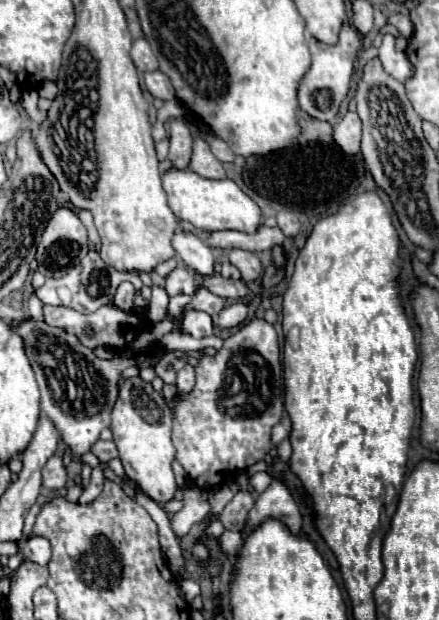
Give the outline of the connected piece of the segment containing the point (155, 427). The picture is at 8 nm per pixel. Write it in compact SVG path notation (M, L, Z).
M139 376L127 378L119 388L119 398L111 412L111 432L113 442L117 444L119 458L123 462L125 474L139 484L139 488L157 504L173 500L177 482L171 470L175 460L175 446L171 442L171 410L165 404L165 398L151 388L149 382L143 382Z

